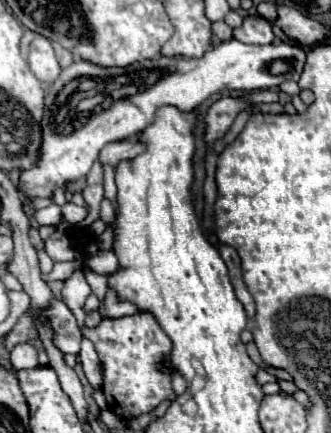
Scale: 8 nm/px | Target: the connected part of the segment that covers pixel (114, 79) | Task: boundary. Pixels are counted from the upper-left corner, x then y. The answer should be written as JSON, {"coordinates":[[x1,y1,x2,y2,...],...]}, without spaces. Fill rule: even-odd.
{"coordinates":[[238,40,222,42,218,46,212,46,202,58,166,58,166,56,156,56,152,60,142,60,124,68,102,68,96,66,88,60,76,60,70,64,66,70,60,72,56,82,50,86,46,100,44,100,44,116,42,116,42,144,40,144,40,156,34,162,32,168,20,172,18,188,26,192,28,196,36,198,50,198,56,188,72,184,88,174,92,164,98,158,98,152,108,144,116,140,124,140,130,136,136,136,138,132,144,130,154,118,154,112,164,106,176,106,184,112,190,112,198,108,204,100,208,100,212,94,222,92,222,90,242,90,242,92,254,92,254,90,266,90,266,88,276,88,286,80,300,80,302,68,306,64,306,50,300,44,292,42,280,42,280,44,268,44,268,46,250,46],[276,60,282,60,282,74,272,72,272,64],[68,88,68,96,60,100,62,90]]}

